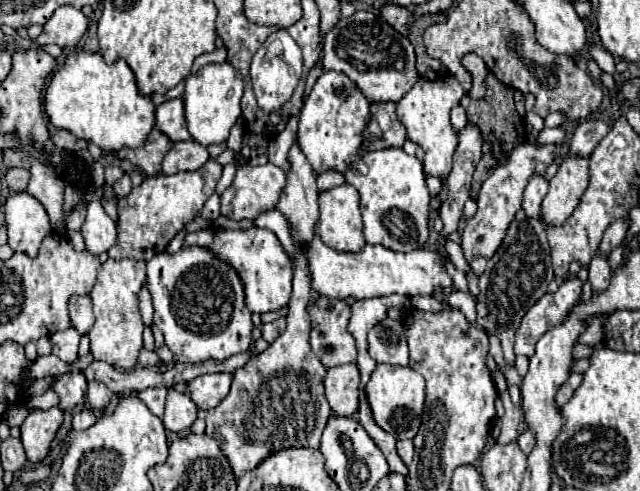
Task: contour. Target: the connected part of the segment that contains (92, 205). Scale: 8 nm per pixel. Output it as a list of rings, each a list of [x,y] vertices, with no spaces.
[[[100,200],[88,202],[88,216],[82,226],[82,236],[86,242],[86,250],[96,256],[108,252],[116,244],[116,222],[104,212]]]

